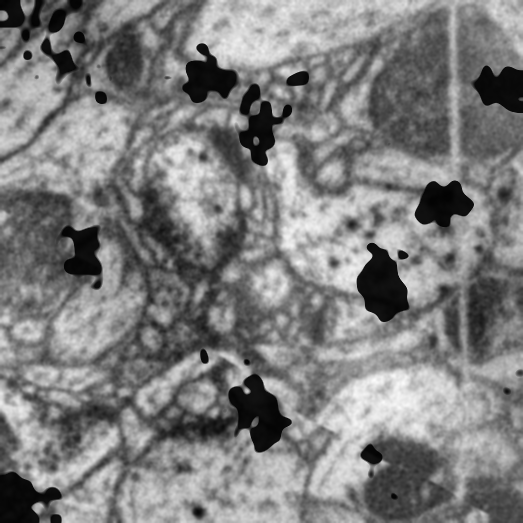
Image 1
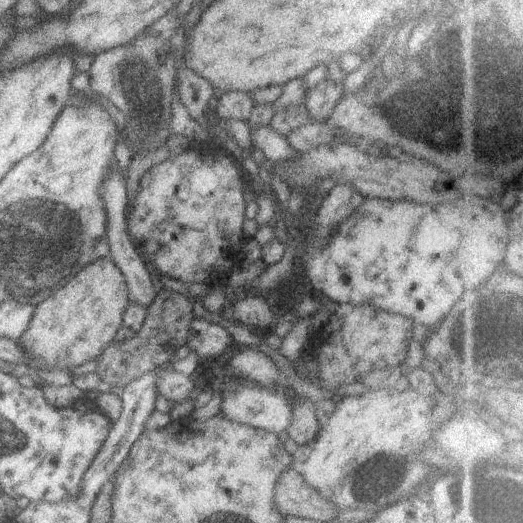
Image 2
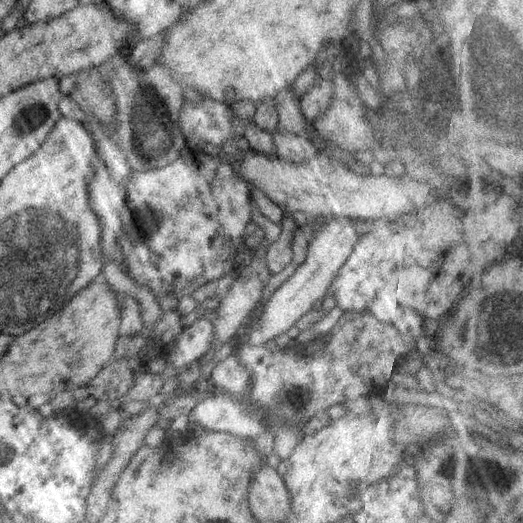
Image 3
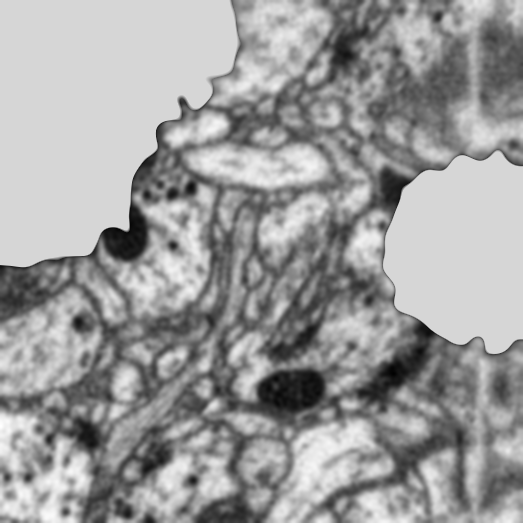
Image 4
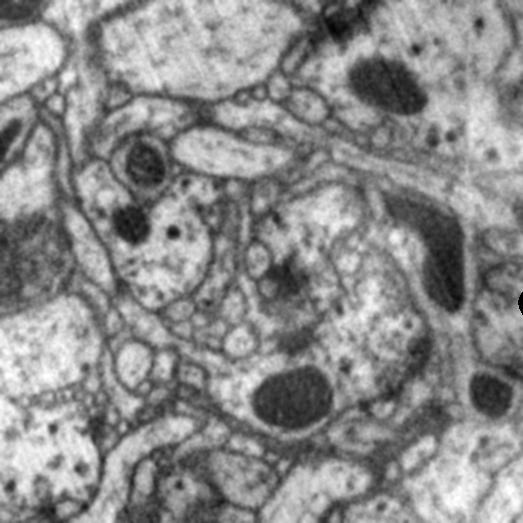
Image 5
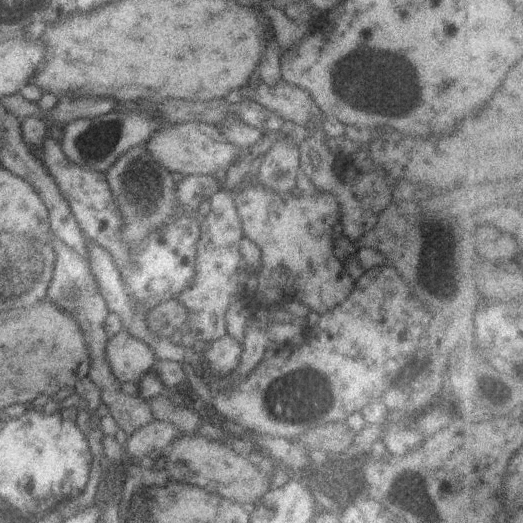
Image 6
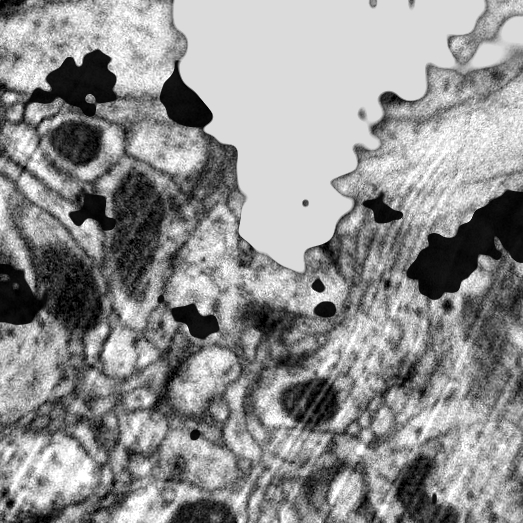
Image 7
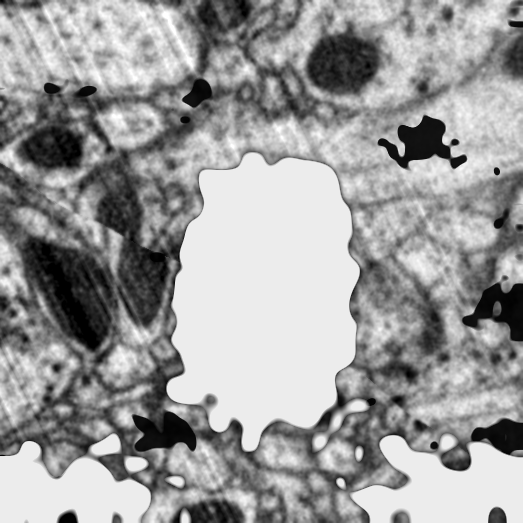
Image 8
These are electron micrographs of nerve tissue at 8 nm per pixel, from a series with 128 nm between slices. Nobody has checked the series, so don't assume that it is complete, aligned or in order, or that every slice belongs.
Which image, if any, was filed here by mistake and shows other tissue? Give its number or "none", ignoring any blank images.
none

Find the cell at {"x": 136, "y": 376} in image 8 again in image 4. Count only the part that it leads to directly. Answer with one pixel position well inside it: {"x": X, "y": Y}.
{"x": 127, "y": 386}

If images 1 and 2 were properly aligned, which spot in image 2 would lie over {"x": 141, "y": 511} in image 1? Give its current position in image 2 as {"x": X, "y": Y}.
{"x": 129, "y": 505}

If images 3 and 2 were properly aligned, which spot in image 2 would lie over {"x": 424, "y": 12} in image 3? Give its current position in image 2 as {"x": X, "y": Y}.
{"x": 434, "y": 4}

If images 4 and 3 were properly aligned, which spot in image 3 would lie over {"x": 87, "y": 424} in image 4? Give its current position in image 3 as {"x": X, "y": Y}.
{"x": 93, "y": 423}

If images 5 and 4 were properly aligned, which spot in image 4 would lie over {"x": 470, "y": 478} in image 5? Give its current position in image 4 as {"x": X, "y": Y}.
{"x": 479, "y": 487}

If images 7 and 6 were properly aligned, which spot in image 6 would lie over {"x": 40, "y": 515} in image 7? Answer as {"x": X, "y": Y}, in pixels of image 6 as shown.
{"x": 39, "y": 506}

